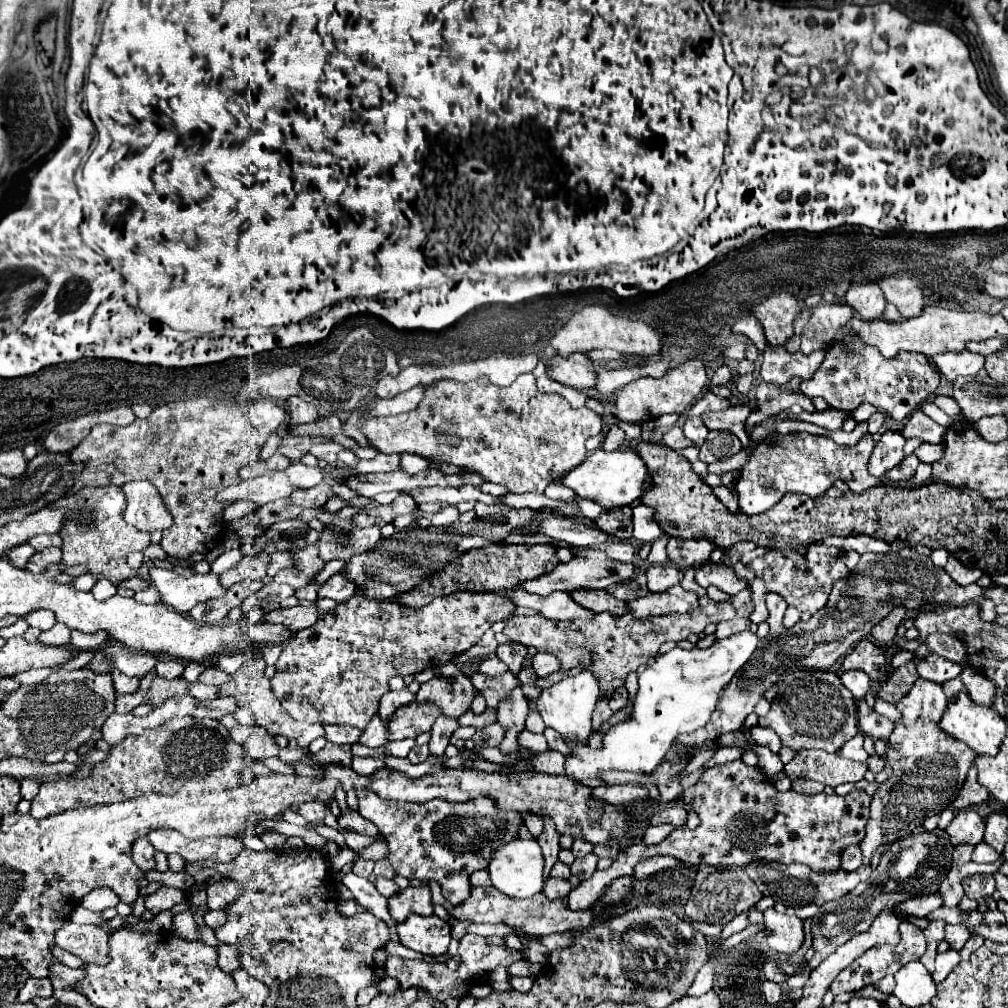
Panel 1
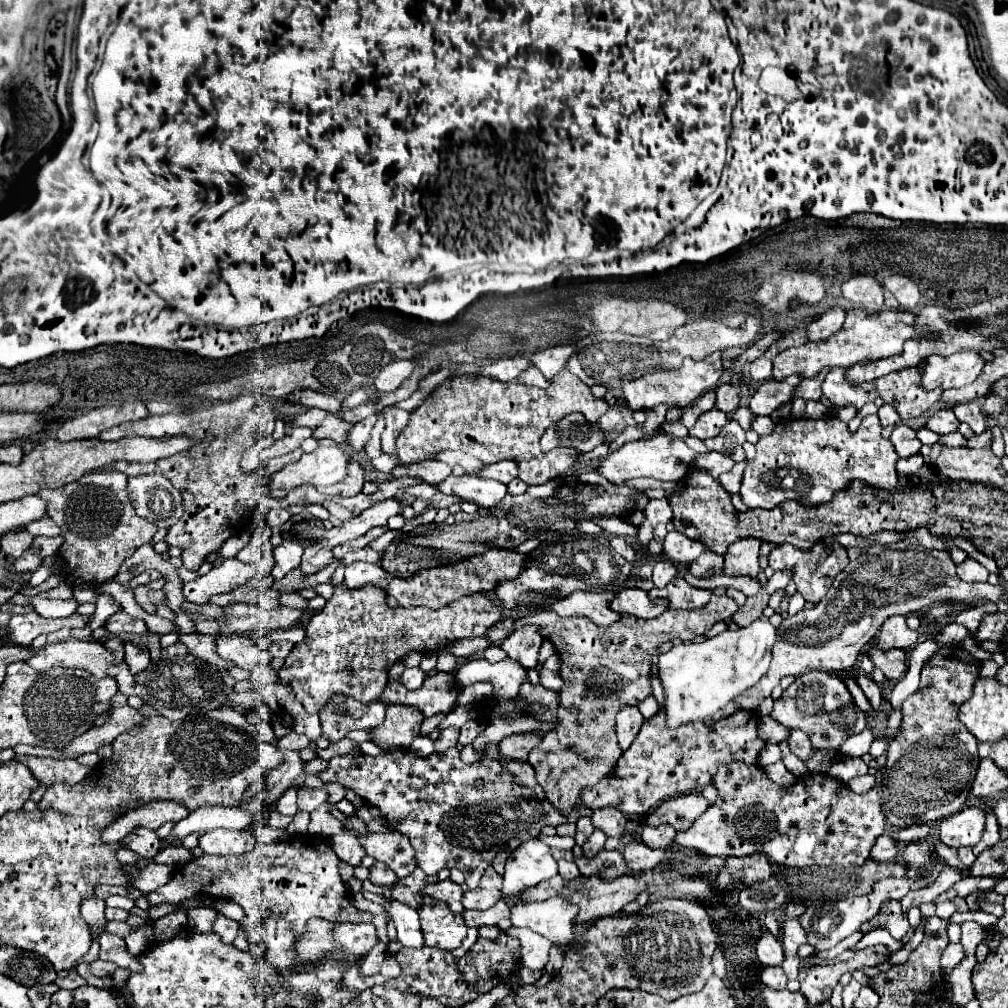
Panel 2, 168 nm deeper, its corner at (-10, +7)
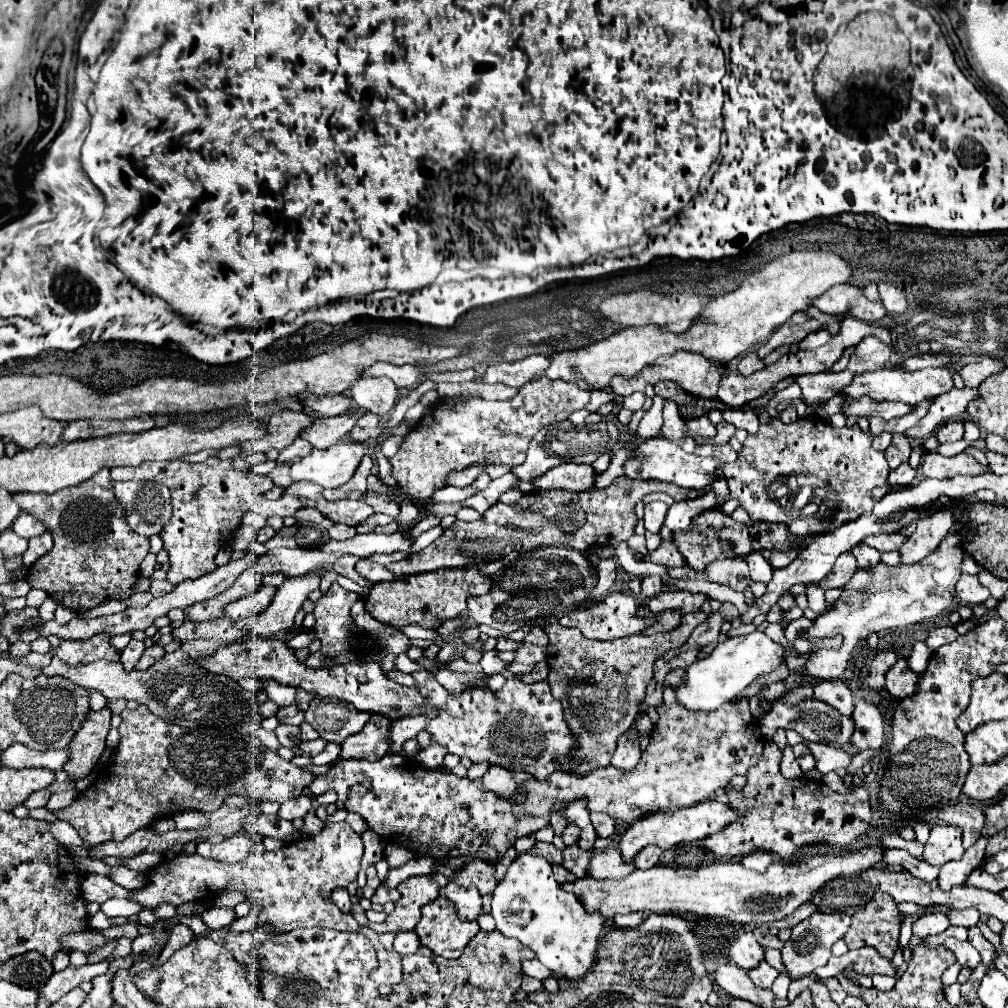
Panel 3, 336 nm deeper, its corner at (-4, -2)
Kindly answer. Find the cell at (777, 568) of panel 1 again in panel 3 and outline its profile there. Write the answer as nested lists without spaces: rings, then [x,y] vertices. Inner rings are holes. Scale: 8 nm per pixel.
[[[809,584],[807,588],[809,588],[809,592],[807,592],[809,608],[813,612],[817,612],[817,614],[823,612],[823,608],[825,608],[825,592],[819,588],[819,584]]]

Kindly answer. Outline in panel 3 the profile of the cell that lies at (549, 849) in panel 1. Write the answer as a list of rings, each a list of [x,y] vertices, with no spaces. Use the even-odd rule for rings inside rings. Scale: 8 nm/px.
[[[701,612],[687,614],[675,632],[667,632],[663,636],[629,636],[613,642],[589,640],[579,630],[561,626],[559,622],[545,626],[549,634],[547,664],[551,668],[551,692],[563,704],[565,720],[579,742],[579,752],[575,756],[581,758],[581,764],[575,768],[575,776],[609,766],[617,738],[629,730],[639,710],[639,702],[645,698],[645,688],[653,678],[655,660],[665,652],[683,646],[693,628],[697,628],[705,618],[707,616]]]

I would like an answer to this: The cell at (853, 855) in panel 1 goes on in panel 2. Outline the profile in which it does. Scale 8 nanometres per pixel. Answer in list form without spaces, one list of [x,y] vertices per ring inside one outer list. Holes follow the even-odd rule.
[[[879,835],[871,847],[873,861],[895,861],[897,859],[897,843],[889,835]]]

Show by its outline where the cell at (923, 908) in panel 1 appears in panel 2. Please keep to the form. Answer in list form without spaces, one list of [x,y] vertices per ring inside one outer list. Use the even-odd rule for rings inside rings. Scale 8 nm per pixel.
[[[967,877],[967,879],[961,879],[959,883],[955,883],[945,895],[941,895],[939,899],[935,899],[935,903],[943,901],[943,899],[949,899],[949,897],[967,897],[969,893],[973,893],[975,889],[981,889],[981,891],[987,891],[987,889],[993,889],[995,883],[999,879],[985,879],[985,877]]]

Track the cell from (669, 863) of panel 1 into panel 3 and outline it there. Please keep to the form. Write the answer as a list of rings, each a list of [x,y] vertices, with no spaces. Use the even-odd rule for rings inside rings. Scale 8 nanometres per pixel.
[[[605,848],[603,852],[593,852],[589,866],[587,866],[587,876],[595,880],[605,880],[605,878],[619,878],[625,876],[627,872],[633,872],[635,866],[627,864],[617,848]]]

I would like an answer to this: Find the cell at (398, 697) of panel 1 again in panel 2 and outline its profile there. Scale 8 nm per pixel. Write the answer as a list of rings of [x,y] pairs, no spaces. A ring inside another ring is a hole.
[[[415,667],[415,669],[405,669],[403,675],[401,675],[401,683],[403,683],[407,689],[415,691],[415,689],[419,689],[419,687],[423,685],[423,679],[425,679],[425,677],[427,677],[427,675],[425,675],[419,667]]]

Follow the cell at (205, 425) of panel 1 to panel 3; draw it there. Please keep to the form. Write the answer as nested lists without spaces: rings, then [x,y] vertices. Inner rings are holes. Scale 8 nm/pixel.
[[[209,458],[205,462],[199,464],[199,468],[183,468],[183,462],[179,460],[179,464],[159,464],[155,466],[155,476],[129,476],[125,480],[153,480],[159,484],[165,484],[171,490],[171,504],[173,504],[173,516],[171,520],[163,526],[161,530],[161,540],[163,540],[163,548],[169,552],[169,570],[167,570],[167,580],[177,586],[183,580],[189,578],[199,578],[211,570],[215,570],[215,554],[221,546],[227,544],[227,540],[231,538],[231,528],[235,528],[235,524],[241,524],[241,518],[245,512],[251,512],[253,508],[257,508],[263,502],[263,494],[269,492],[273,488],[269,478],[259,478],[247,472],[237,472],[231,468],[231,460],[219,460],[219,458]]]

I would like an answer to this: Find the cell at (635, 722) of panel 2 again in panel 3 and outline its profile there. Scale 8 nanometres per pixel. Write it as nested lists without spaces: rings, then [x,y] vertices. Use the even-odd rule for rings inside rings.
[[[627,736],[619,738],[617,750],[611,758],[611,766],[617,770],[631,770],[639,762],[639,756],[641,756],[641,750],[637,744],[637,736],[635,738],[627,738]]]

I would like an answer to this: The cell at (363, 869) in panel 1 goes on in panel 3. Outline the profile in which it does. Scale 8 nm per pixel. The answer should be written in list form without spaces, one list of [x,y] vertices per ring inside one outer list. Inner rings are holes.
[[[379,886],[375,896],[371,898],[373,904],[387,904],[387,902],[397,902],[397,900],[399,900],[399,890],[387,890],[383,886]]]

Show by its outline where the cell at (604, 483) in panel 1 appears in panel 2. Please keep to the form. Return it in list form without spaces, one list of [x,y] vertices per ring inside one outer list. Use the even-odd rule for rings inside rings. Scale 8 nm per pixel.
[[[657,433],[657,435],[645,437],[645,439],[639,439],[633,443],[625,443],[623,447],[611,451],[607,457],[599,459],[595,471],[615,485],[621,485],[621,483],[625,483],[629,479],[637,479],[637,477],[651,477],[651,479],[657,479],[663,483],[677,483],[677,481],[685,479],[687,469],[695,461],[695,457],[697,457],[697,453],[693,449],[689,449],[683,439],[677,439],[667,433]]]

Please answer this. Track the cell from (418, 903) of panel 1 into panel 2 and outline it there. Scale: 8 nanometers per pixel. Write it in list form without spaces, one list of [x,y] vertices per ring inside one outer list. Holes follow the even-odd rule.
[[[451,879],[437,881],[437,883],[429,885],[429,887],[423,887],[423,889],[421,889],[421,895],[423,895],[423,897],[429,895],[429,897],[433,897],[433,899],[437,899],[437,901],[447,903],[453,913],[461,913],[461,911],[463,911],[463,905],[461,905],[461,895],[463,895],[463,893],[461,893],[461,887],[459,887],[457,883],[453,883]]]

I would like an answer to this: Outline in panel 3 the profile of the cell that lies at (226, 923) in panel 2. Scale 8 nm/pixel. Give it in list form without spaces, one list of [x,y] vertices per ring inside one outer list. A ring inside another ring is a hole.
[[[213,906],[213,908],[205,910],[201,918],[203,918],[203,922],[205,922],[207,928],[211,928],[211,930],[221,930],[221,928],[229,928],[231,922],[233,922],[237,916],[235,916],[235,910],[233,910],[233,908],[217,908],[217,906]]]

